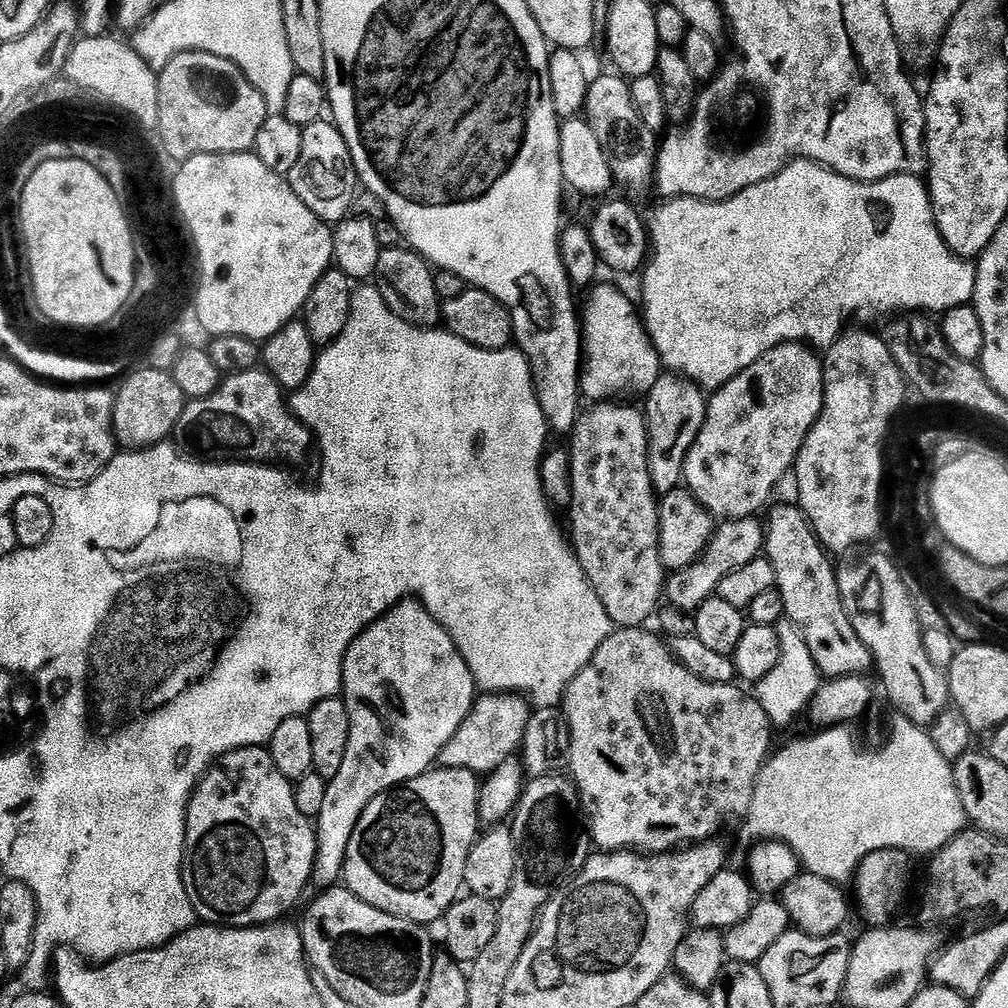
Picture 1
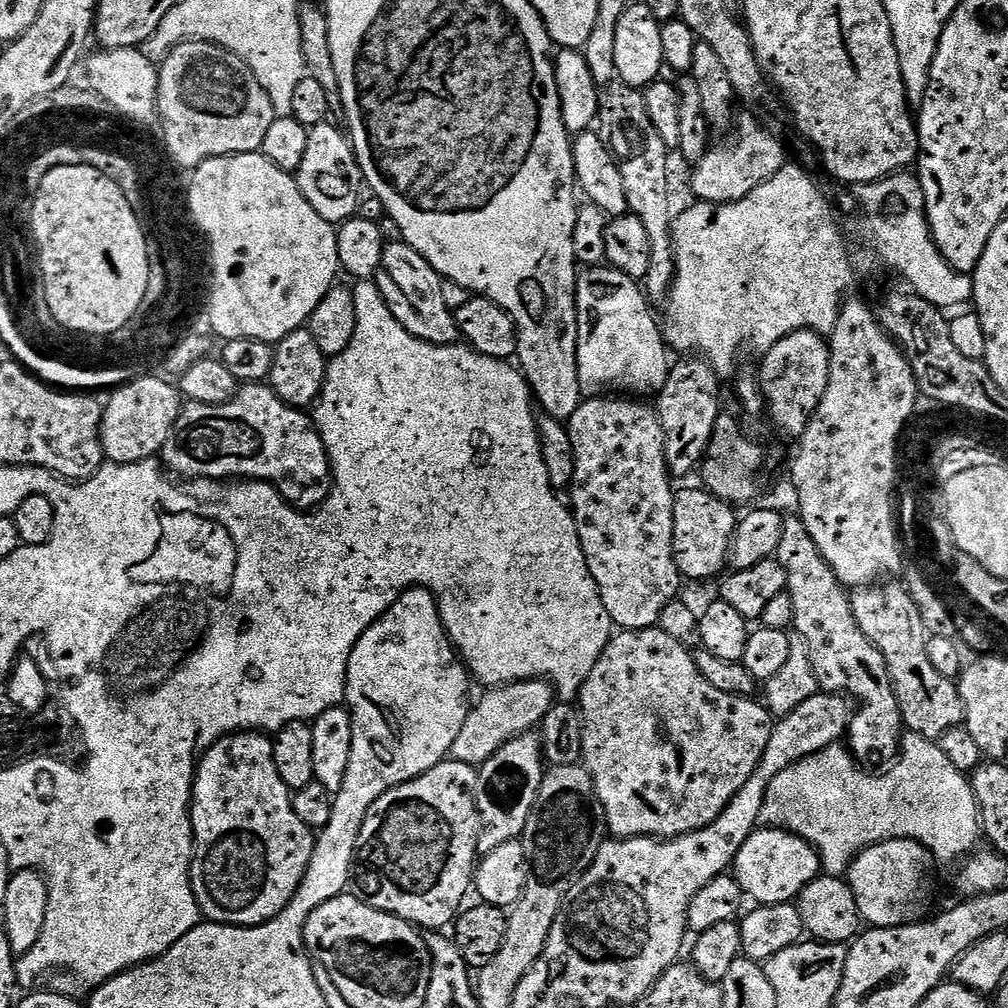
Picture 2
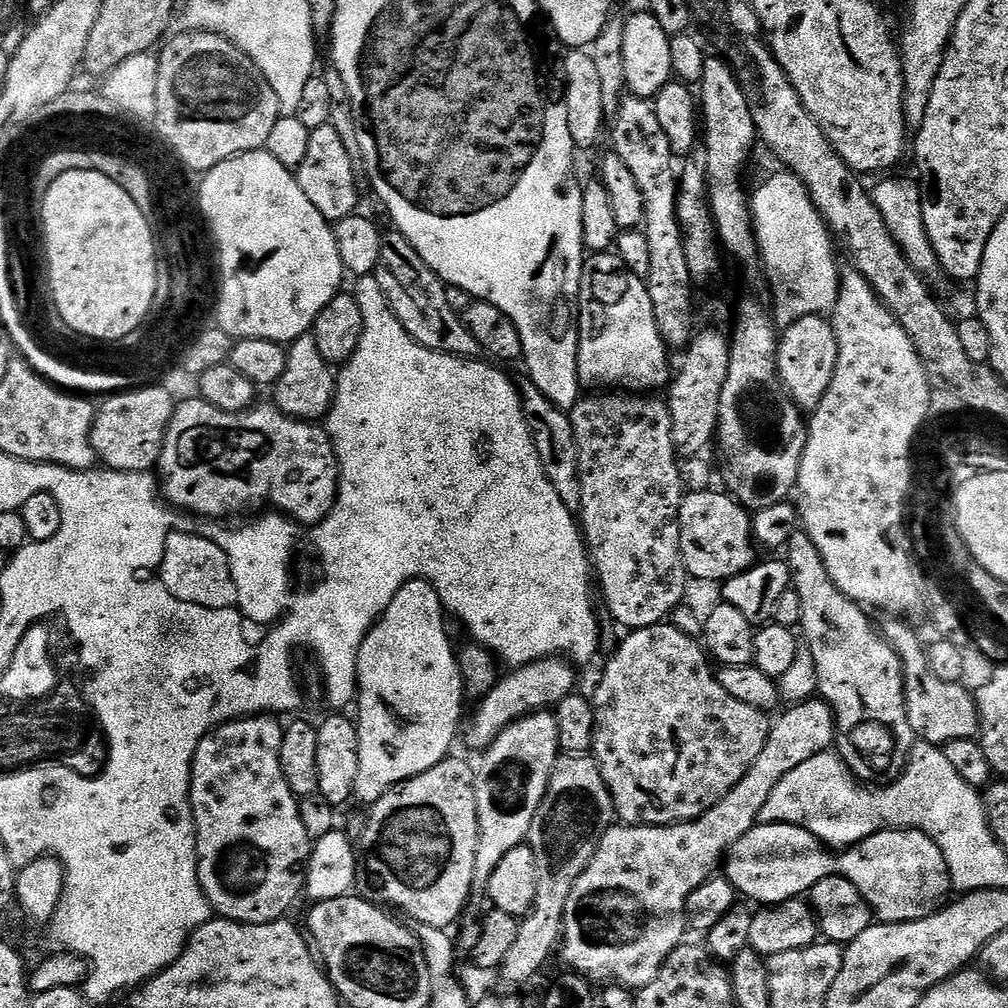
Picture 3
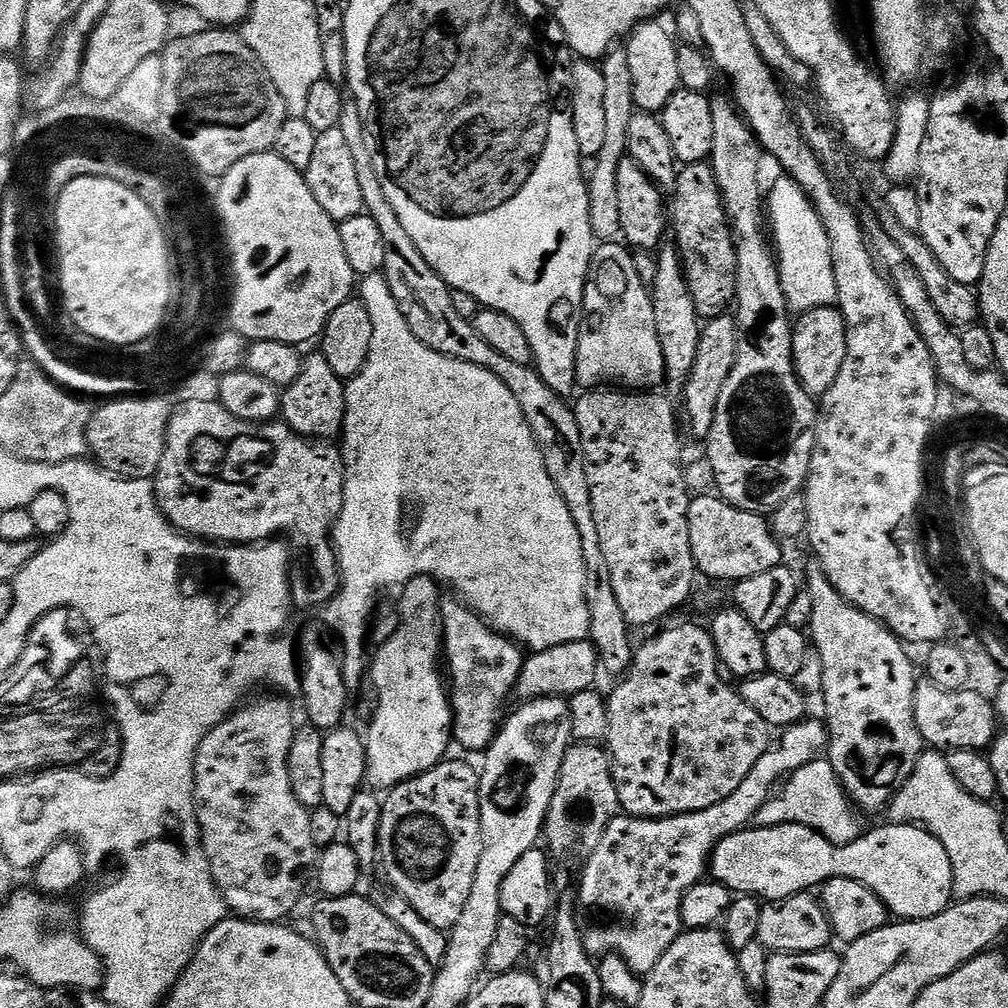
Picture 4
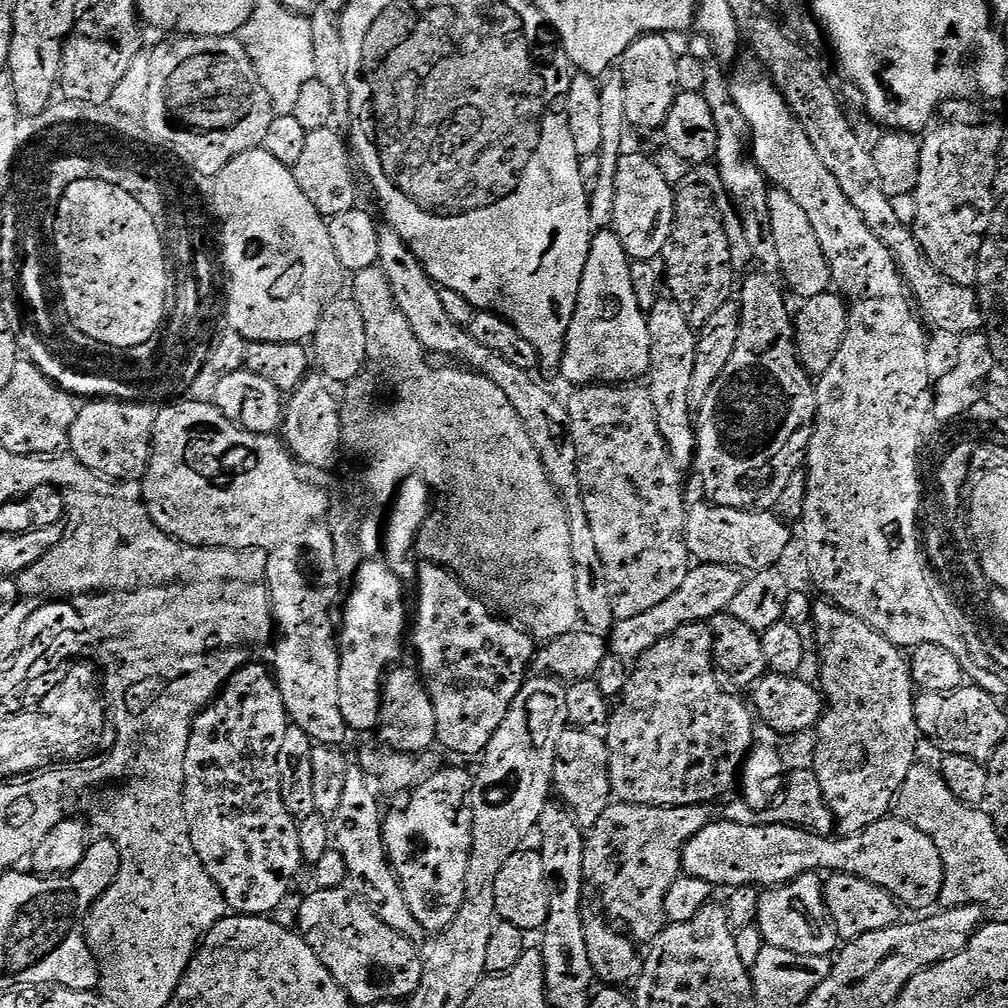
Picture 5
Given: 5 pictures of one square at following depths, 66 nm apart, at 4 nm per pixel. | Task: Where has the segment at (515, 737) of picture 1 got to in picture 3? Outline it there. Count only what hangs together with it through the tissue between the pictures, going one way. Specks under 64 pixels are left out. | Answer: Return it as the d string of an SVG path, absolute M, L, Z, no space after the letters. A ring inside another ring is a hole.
M549 658L547 660L535 660L529 664L521 664L513 667L509 676L501 675L496 685L480 701L480 706L472 716L472 721L467 721L462 732L462 744L473 748L476 754L483 753L499 736L516 720L524 716L530 716L534 712L555 709L562 698L573 695L576 688L576 672L567 659Z

